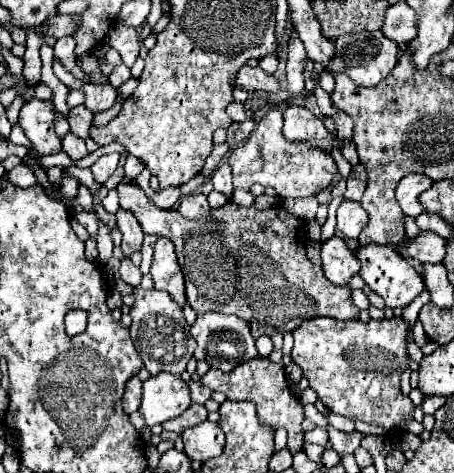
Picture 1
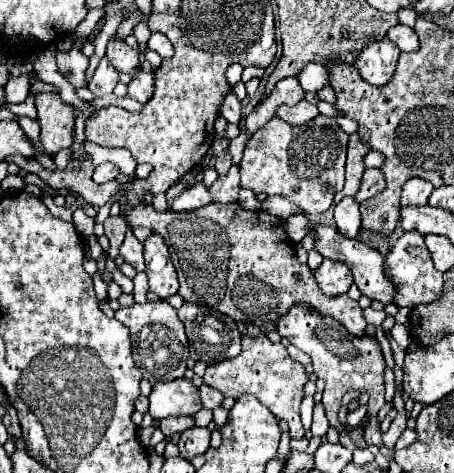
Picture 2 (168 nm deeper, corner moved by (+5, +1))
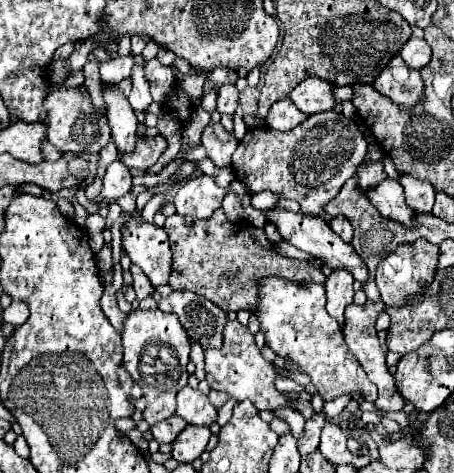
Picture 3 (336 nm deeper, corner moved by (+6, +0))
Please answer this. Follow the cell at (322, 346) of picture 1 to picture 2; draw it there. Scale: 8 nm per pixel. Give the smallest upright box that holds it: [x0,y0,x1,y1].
[276,305,384,429]

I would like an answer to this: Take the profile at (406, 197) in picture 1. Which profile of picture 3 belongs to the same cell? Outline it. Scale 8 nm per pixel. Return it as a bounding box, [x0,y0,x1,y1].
[399,176,435,212]

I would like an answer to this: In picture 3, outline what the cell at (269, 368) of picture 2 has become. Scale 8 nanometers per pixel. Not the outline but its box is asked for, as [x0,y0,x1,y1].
[205,322,297,410]

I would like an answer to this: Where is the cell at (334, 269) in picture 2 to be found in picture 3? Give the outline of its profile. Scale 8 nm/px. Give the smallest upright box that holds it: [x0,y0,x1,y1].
[325,268,353,324]

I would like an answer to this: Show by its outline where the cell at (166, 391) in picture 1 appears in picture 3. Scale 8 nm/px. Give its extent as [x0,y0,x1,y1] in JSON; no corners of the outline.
[175,386,217,426]

